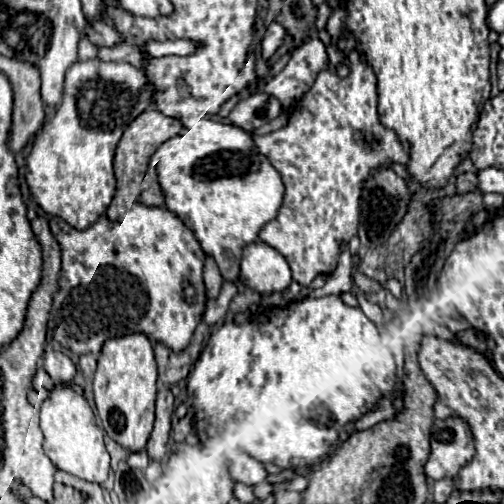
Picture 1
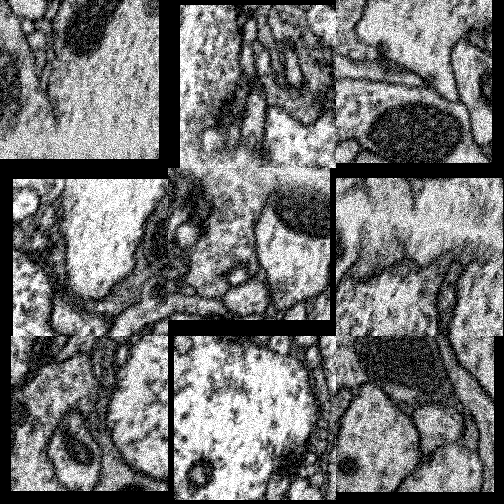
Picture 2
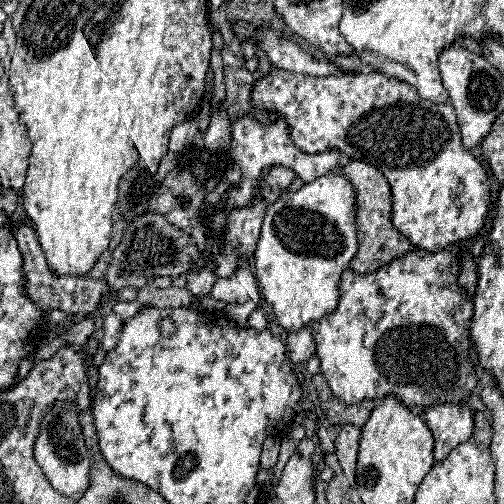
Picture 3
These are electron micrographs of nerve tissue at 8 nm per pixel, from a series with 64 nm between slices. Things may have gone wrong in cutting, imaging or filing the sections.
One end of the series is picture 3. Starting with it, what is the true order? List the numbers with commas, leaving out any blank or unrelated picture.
3, 2, 1

